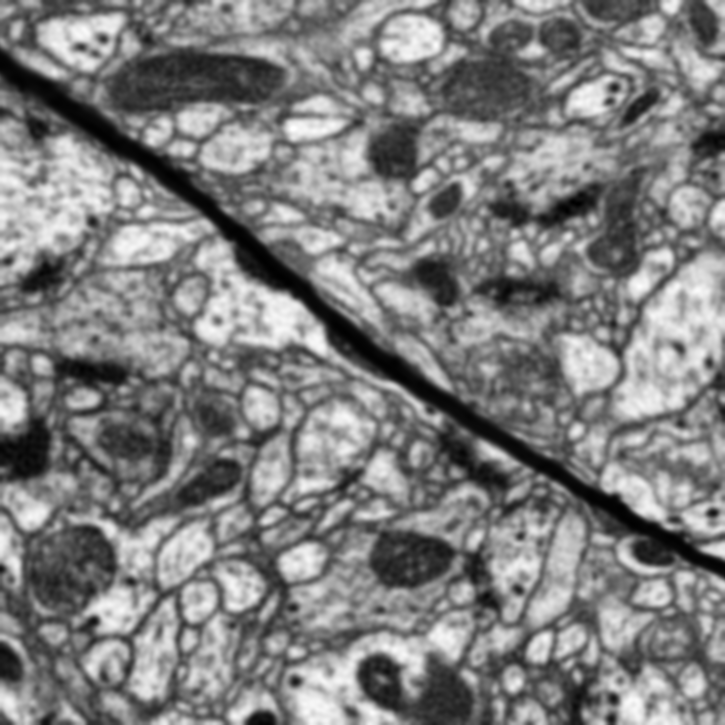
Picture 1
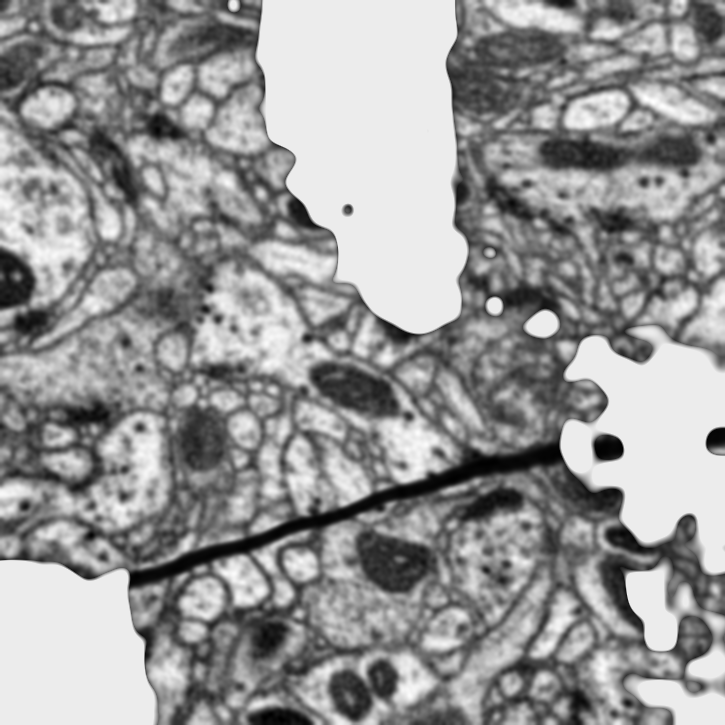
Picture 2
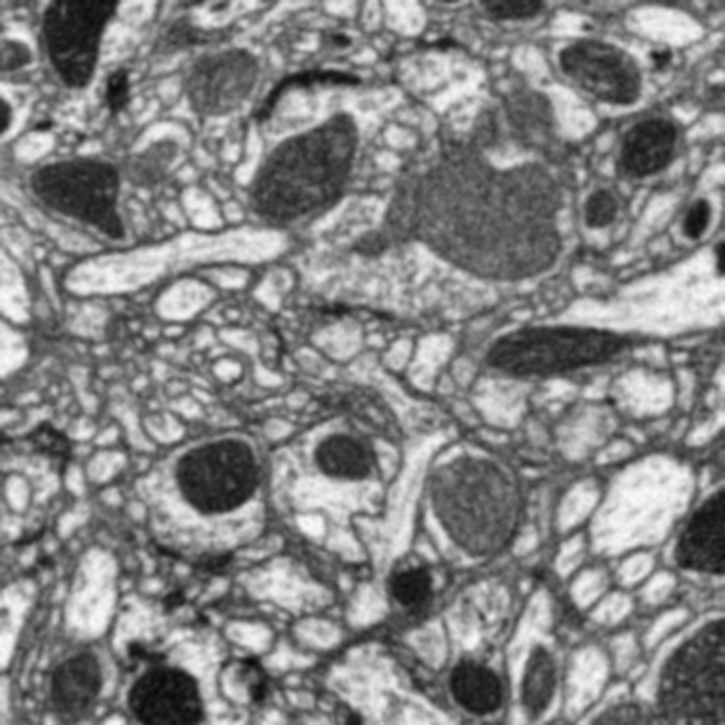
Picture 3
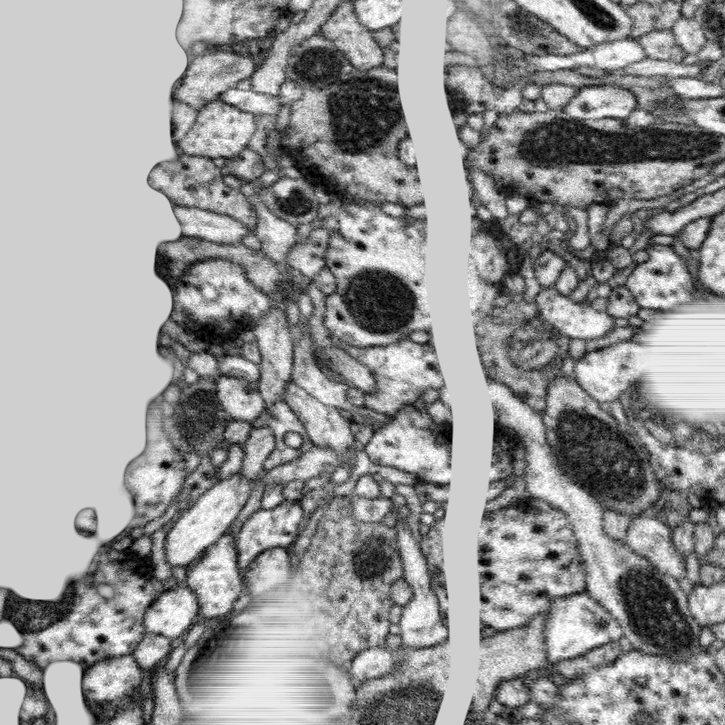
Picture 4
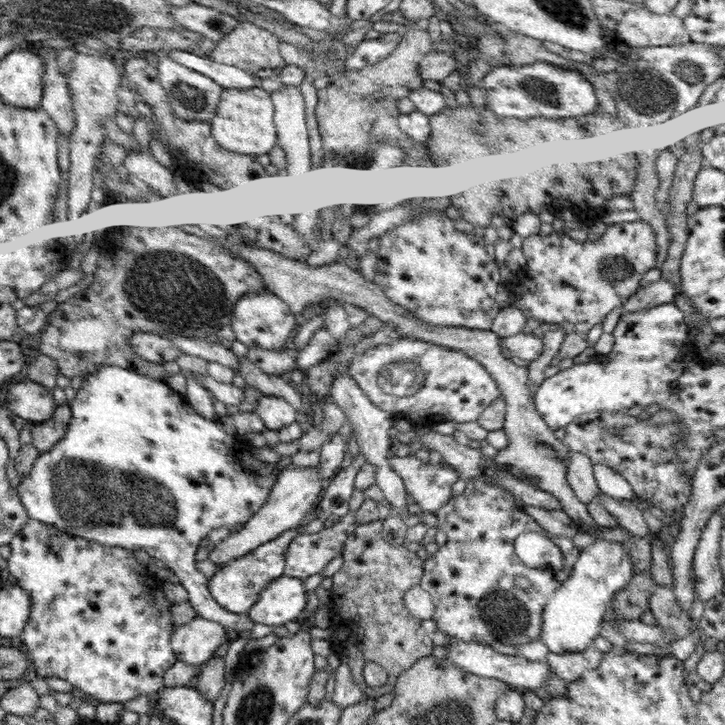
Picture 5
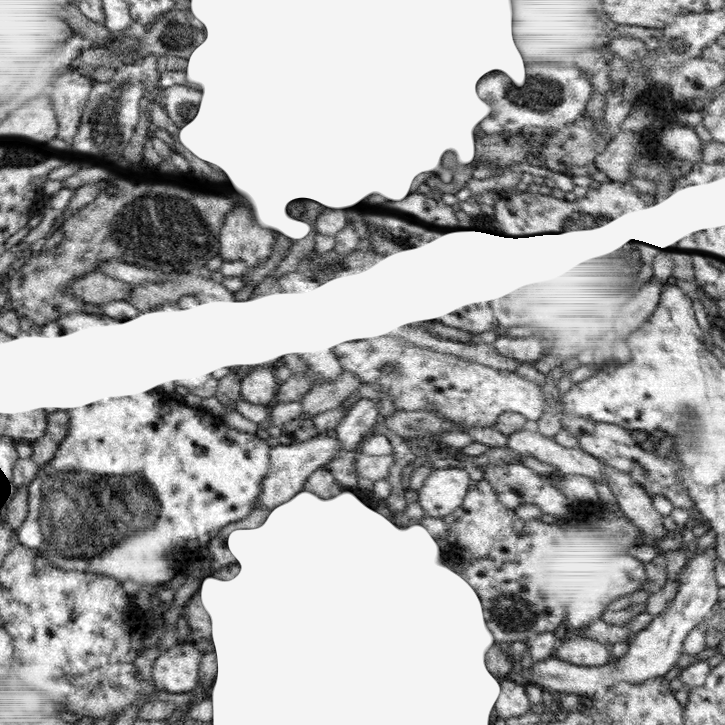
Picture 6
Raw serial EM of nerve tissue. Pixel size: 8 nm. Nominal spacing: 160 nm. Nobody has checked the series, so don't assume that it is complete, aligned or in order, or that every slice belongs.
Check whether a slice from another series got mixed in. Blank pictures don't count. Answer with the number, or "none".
3

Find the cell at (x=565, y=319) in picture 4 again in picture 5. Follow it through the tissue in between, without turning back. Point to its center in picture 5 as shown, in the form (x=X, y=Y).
(x=525, y=345)

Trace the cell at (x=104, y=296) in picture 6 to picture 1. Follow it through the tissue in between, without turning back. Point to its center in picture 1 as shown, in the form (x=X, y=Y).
(x=190, y=294)

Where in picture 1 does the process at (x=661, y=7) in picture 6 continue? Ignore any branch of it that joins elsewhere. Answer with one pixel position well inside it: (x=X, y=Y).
(x=649, y=30)

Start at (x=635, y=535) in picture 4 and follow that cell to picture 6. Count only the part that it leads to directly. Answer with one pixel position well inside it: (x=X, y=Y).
(x=573, y=461)

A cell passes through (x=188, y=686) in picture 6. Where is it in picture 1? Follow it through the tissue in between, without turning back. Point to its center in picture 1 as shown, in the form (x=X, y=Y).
(x=200, y=600)

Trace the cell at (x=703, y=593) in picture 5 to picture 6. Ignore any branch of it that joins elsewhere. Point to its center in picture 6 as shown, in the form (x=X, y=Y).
(x=675, y=385)

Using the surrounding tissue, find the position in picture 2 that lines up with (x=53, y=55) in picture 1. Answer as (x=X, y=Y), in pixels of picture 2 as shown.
(x=82, y=17)

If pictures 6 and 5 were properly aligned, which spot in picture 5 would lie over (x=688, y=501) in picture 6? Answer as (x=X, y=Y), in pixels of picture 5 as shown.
(x=654, y=485)

